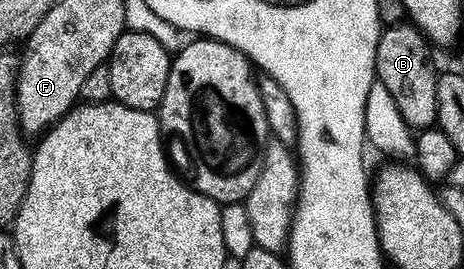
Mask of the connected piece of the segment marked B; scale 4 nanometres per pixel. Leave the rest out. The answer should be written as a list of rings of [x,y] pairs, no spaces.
[[[410,23],[388,25],[380,32],[375,52],[375,75],[389,91],[401,119],[411,131],[430,129],[437,122],[437,70],[431,66],[430,51],[423,32]]]

